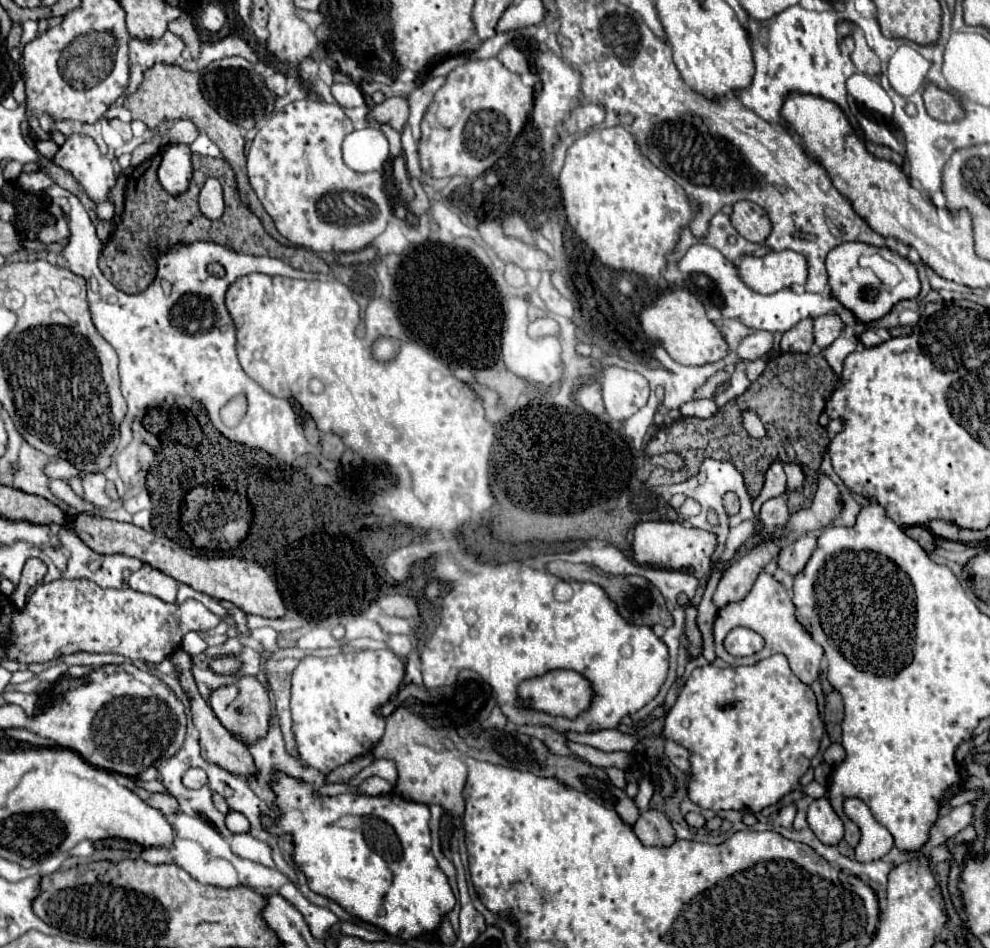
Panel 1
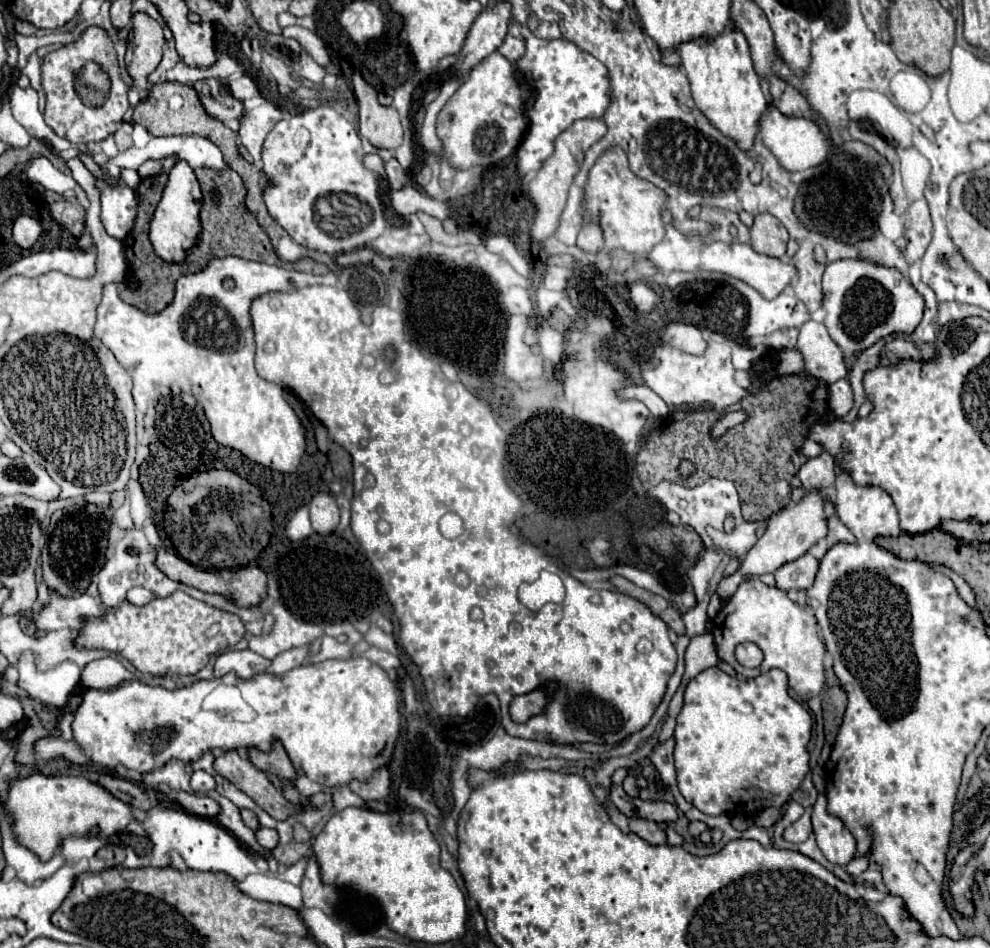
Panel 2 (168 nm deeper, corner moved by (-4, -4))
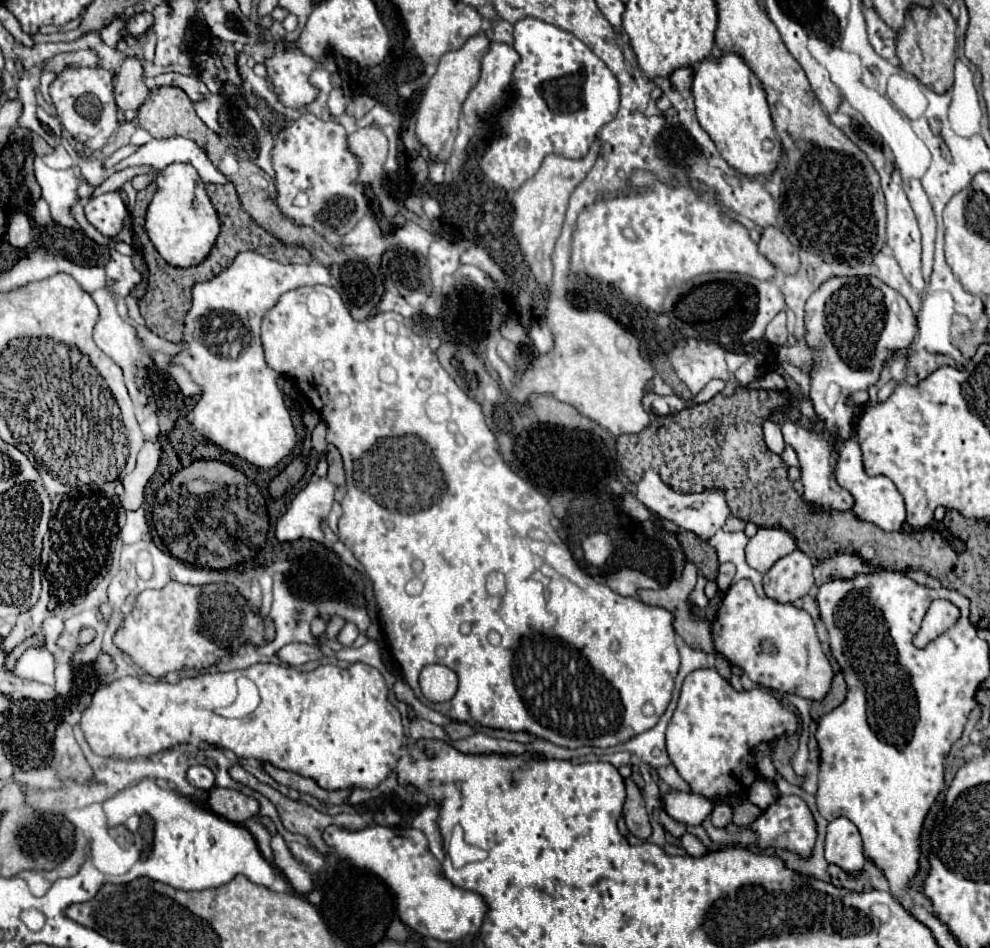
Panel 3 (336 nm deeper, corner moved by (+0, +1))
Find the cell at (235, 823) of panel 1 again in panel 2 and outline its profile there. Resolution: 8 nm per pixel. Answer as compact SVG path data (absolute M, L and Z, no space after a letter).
M258 827L258 829L254 831L254 835L256 835L256 841L258 841L264 849L274 849L276 843L278 843L276 831L272 831L272 829L268 829L268 827Z

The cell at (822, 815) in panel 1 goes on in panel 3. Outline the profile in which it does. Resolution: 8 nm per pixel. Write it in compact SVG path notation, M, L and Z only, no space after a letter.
M836 818L828 824L826 860L840 866L848 874L864 870L866 856L862 850L862 840L858 828L848 818Z

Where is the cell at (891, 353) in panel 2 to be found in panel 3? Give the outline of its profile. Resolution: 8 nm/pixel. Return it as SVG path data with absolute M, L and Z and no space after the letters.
M926 350L914 352L914 354L910 356L910 362L908 362L906 382L908 382L910 386L916 386L916 384L922 382L924 378L928 378L932 372L936 372L940 366L956 366L956 368L960 368L960 366L954 364L948 356L928 354Z

